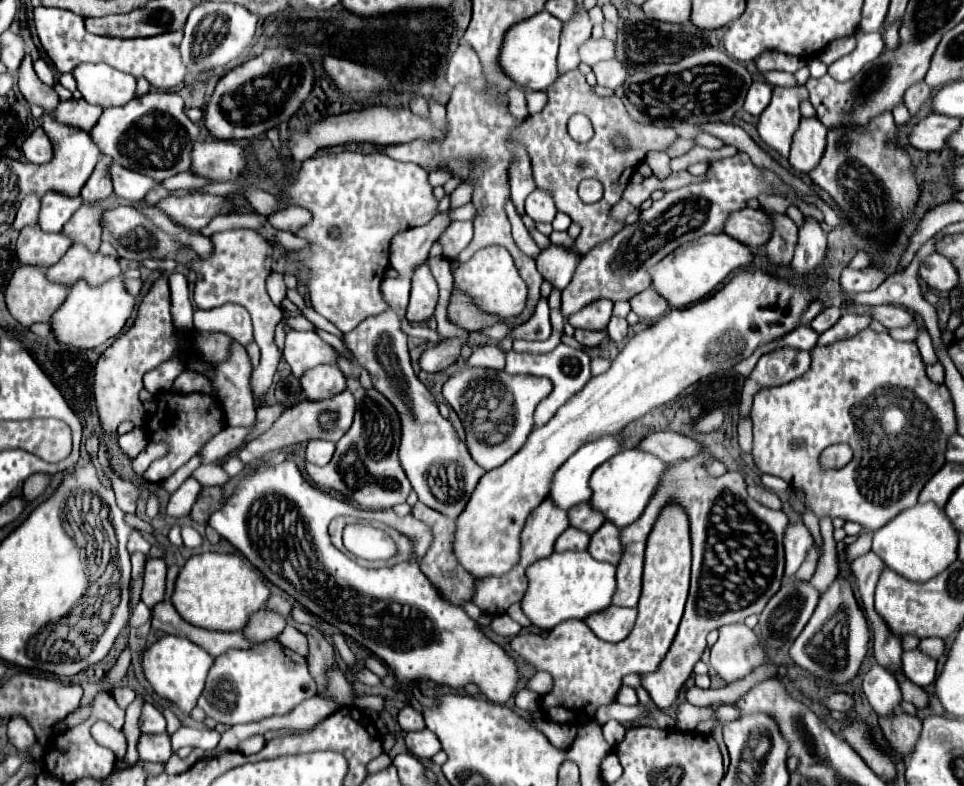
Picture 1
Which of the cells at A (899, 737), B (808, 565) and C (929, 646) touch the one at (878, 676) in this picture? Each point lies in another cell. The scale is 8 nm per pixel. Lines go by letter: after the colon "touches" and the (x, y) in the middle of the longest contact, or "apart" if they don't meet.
A: touches (889, 714)
B: apart
C: apart

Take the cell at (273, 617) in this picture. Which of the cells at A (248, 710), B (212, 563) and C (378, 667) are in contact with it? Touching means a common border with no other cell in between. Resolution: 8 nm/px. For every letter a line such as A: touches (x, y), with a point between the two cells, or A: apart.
A: touches (266, 640)
B: touches (252, 614)
C: apart

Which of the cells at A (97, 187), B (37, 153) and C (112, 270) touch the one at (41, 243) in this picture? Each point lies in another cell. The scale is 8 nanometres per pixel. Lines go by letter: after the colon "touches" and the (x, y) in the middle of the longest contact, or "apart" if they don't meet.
A: apart
B: apart
C: touches (60, 257)

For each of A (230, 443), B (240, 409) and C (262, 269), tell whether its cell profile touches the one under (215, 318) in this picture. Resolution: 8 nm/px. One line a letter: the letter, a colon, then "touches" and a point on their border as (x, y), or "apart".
A: apart
B: touches (239, 343)
C: touches (236, 304)

